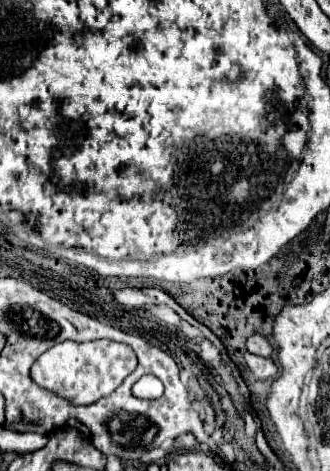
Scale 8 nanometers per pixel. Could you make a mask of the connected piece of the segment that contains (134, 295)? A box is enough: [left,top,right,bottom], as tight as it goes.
[116,289,226,351]

